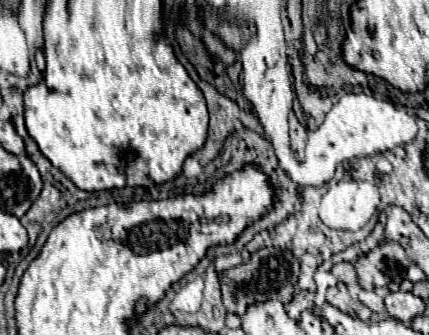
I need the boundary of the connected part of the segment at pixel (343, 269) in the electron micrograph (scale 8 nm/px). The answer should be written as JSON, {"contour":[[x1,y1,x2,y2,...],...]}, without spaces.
{"contour":[[350,262,336,264,336,266,332,268,332,274,334,274,340,282,344,282,348,288,356,288,356,286,358,286,358,280,356,280,356,270,354,270,354,266,352,266]]}

